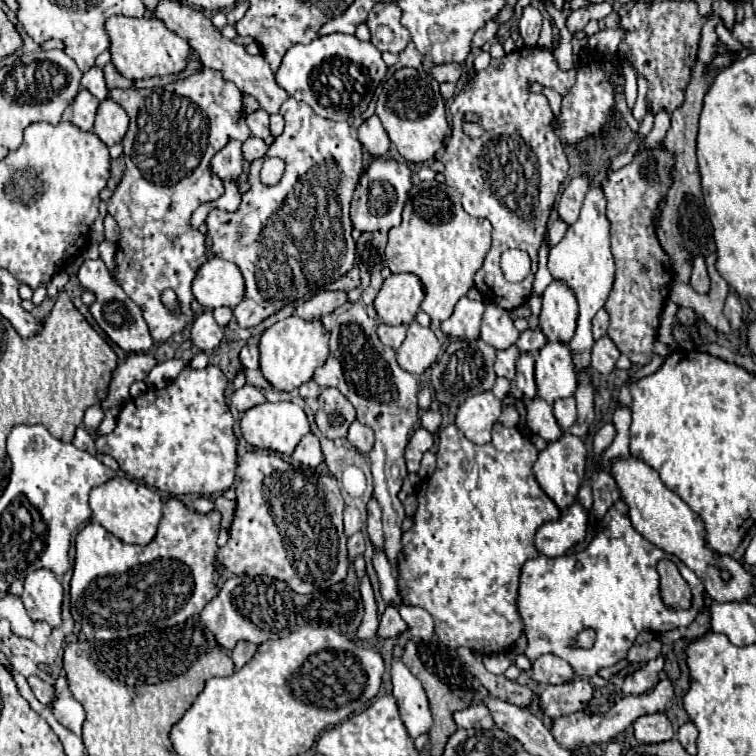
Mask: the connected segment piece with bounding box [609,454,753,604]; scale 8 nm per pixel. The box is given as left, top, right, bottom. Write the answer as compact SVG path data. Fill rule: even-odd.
M629 454L629 456L613 458L613 462L609 466L609 474L613 476L613 480L619 486L621 500L627 502L633 528L639 534L643 534L643 538L647 538L651 544L659 546L663 552L673 554L681 562L685 562L685 566L689 566L705 582L705 590L711 600L715 600L719 604L733 602L733 600L739 602L753 590L751 574L743 568L743 564L739 564L731 556L719 556L719 554L707 550L705 528L703 528L701 518L677 494L673 494L669 488L665 488L665 484L659 478L659 472L655 468L647 466L647 462L643 462L641 458L635 458ZM719 568L729 570L731 582L721 580Z

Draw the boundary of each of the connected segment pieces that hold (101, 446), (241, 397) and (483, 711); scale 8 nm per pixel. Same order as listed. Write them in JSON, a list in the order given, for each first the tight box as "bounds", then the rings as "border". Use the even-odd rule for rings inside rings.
[{"bounds":[95,366,237,498],"border":[[[207,366],[203,370],[185,368],[169,386],[125,402],[117,416],[115,430],[95,440],[97,452],[113,456],[129,478],[177,498],[183,494],[211,496],[215,492],[225,492],[233,486],[237,468],[233,416],[225,402],[225,388],[227,378],[217,366]]]},{"bounds":[231,384,265,414],"border":[[[245,384],[241,390],[233,392],[233,396],[231,396],[231,404],[239,410],[239,414],[243,414],[249,408],[253,408],[257,404],[263,404],[263,402],[265,402],[265,396],[251,384]]]},{"bounds":[453,704,495,730],"border":[[[479,704],[479,706],[469,706],[467,710],[461,710],[461,712],[455,712],[453,714],[455,722],[459,728],[475,728],[475,730],[489,730],[495,726],[493,718],[491,718],[491,712],[487,710],[487,706]]]}]

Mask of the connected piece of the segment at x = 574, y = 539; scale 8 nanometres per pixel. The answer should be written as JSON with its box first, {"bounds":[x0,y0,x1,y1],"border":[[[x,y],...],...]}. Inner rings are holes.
{"bounds":[535,502,587,558],"border":[[[575,502],[567,508],[559,520],[547,522],[535,534],[535,546],[539,546],[539,554],[549,558],[563,556],[571,546],[585,540],[587,534],[587,510]]]}

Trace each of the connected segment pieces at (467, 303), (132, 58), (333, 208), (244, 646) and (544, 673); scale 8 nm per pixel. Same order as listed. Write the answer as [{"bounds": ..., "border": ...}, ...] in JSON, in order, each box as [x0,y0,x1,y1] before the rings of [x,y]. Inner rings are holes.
[{"bounds":[441,298,485,340],"border":[[[461,298],[455,306],[453,316],[441,324],[441,330],[461,340],[477,340],[479,330],[481,330],[483,312],[485,312],[483,302]]]},{"bounds":[107,16,191,80],"border":[[[113,16],[107,20],[107,32],[111,36],[111,62],[113,66],[129,80],[135,78],[153,78],[153,76],[169,76],[185,70],[191,46],[185,38],[171,32],[157,18],[127,18]]]},{"bounds":[207,98,363,328],"border":[[[287,98],[281,106],[281,116],[285,118],[285,130],[271,144],[267,154],[251,162],[249,184],[251,190],[243,194],[243,200],[235,212],[211,210],[207,216],[207,234],[211,238],[211,248],[215,256],[235,262],[245,278],[245,298],[233,310],[235,320],[243,328],[257,326],[267,316],[281,310],[285,304],[301,300],[325,284],[335,282],[353,268],[355,262],[355,240],[351,238],[349,208],[355,186],[359,184],[359,174],[363,174],[363,152],[353,128],[347,122],[335,122],[317,116],[311,106]],[[267,158],[281,158],[285,162],[283,178],[277,186],[263,186],[259,180],[259,170]]]},{"bounds":[231,642,257,670],"border":[[[239,642],[235,646],[235,650],[231,652],[231,658],[235,662],[235,670],[241,670],[247,662],[251,662],[251,658],[255,656],[255,652],[257,652],[255,644],[251,644],[251,642]]]},{"bounds":[531,654,575,686],"border":[[[551,654],[539,656],[531,666],[531,678],[541,686],[565,684],[573,676],[575,676],[573,668],[565,660],[557,658],[557,656],[551,656]]]}]

